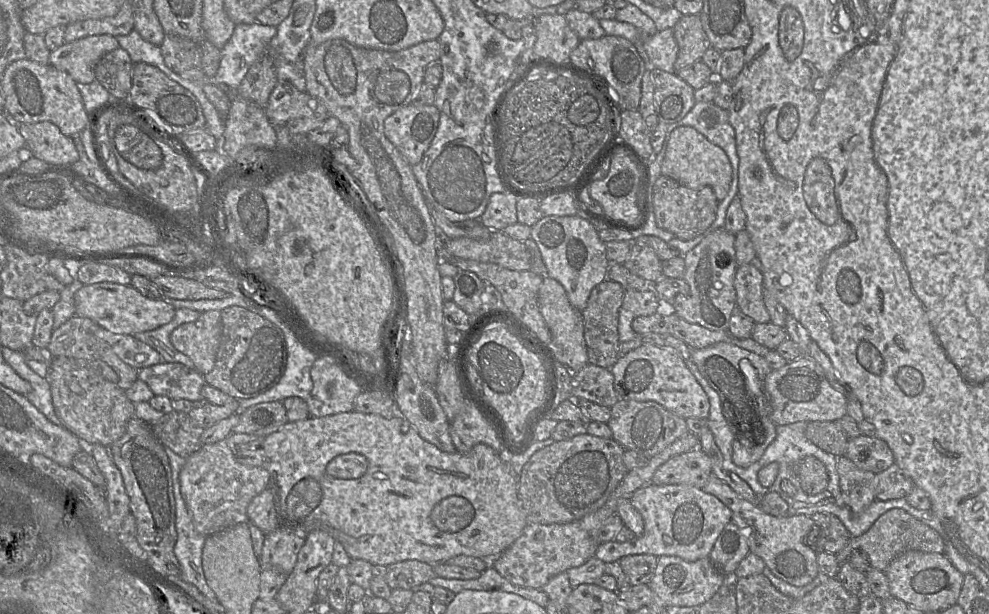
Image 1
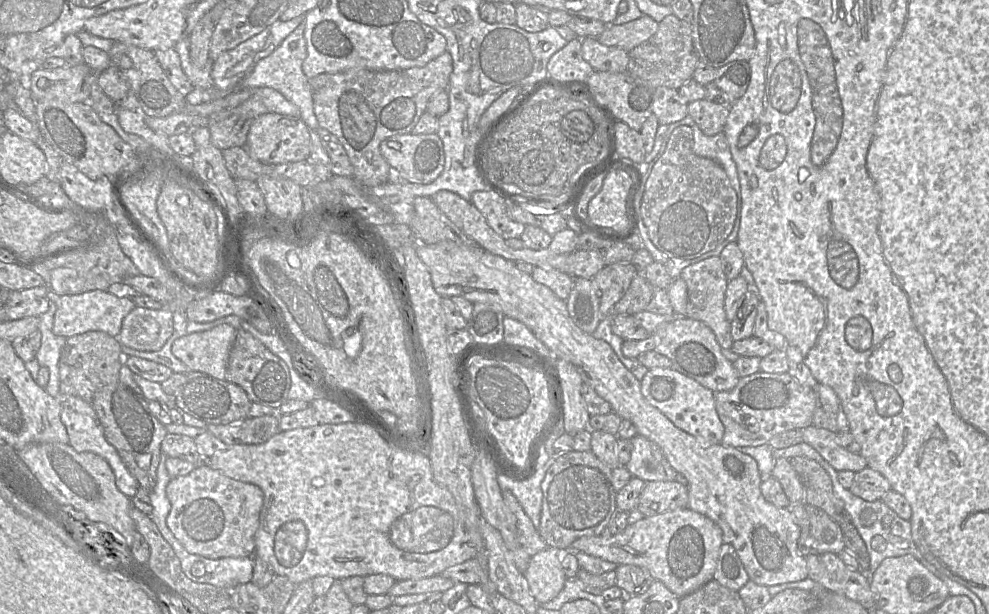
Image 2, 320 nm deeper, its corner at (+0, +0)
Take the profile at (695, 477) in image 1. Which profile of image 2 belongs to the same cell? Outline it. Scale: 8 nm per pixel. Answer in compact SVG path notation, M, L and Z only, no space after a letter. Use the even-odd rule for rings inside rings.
M676 481L645 482L636 506L638 515L649 517L664 512L686 508L688 505L687 486Z

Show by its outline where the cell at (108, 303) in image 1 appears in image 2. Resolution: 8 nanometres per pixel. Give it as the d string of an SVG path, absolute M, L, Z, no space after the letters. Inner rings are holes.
M92 290L77 295L62 295L56 303L53 333L69 338L88 331L102 331L112 337L117 337L125 316L135 307L136 305L131 298L117 297L107 290Z

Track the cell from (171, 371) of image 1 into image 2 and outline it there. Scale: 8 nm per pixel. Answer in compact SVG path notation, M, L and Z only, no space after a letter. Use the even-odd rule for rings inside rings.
M189 371L184 383L173 395L175 406L206 425L229 425L248 418L251 401L240 386L226 380L218 380L205 373Z

